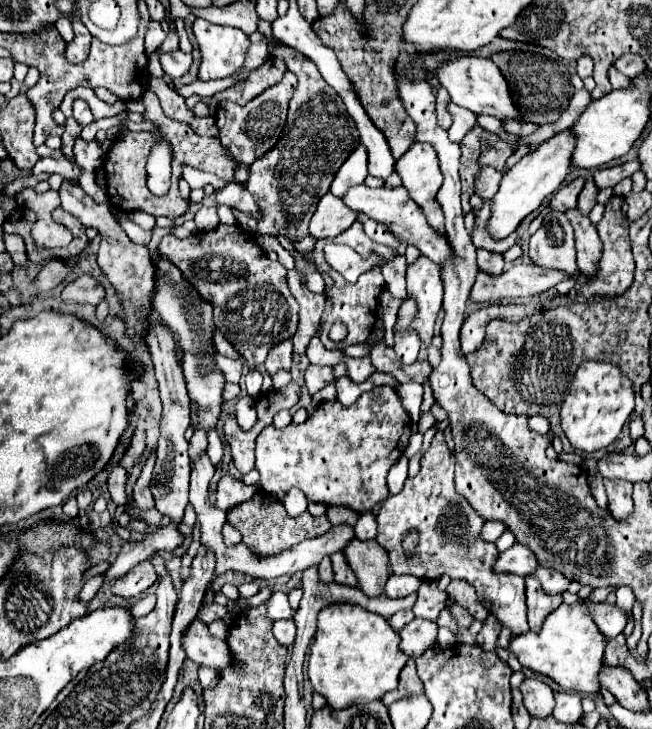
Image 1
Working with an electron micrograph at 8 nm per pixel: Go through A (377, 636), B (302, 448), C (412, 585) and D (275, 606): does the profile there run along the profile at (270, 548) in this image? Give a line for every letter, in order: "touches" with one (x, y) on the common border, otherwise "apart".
A: apart
B: touches (269, 495)
C: apart
D: apart

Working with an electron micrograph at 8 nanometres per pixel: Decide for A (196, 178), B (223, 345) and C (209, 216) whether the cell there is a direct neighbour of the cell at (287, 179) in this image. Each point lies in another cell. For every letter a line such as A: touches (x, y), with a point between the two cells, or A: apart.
A: apart
B: apart
C: apart

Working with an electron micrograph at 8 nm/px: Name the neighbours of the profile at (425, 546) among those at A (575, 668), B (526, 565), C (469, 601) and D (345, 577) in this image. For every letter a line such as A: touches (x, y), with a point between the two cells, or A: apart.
A: touches (520, 633)
B: touches (505, 572)
C: touches (475, 592)
D: apart

